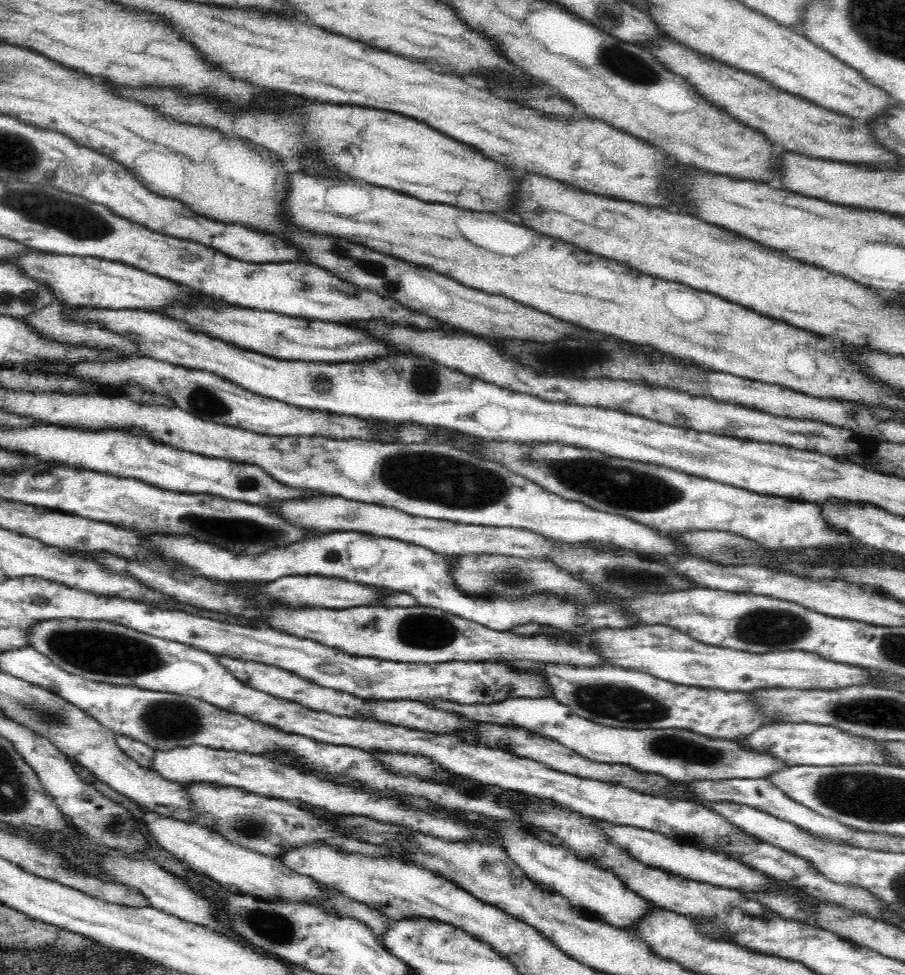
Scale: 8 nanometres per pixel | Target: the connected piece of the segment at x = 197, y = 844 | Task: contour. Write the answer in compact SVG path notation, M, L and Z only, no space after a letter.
M150 810L146 811L140 821L145 826L148 835L152 836L162 848L172 852L176 859L186 862L192 870L206 874L217 883L226 884L244 895L252 895L267 901L284 901L292 905L312 903L312 905L324 907L324 913L336 913L340 919L352 917L368 926L380 944L387 930L396 922L375 908L370 908L359 900L348 898L335 888L320 885L312 877L294 872L280 859L261 855L247 848L236 847L235 844L228 843L224 837L220 837L208 828L200 827L195 822L164 818Z

